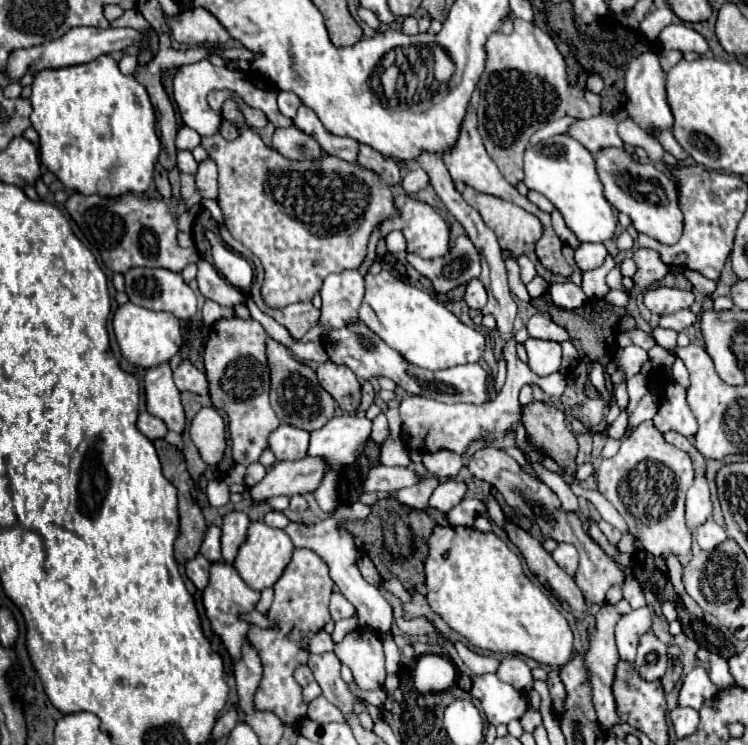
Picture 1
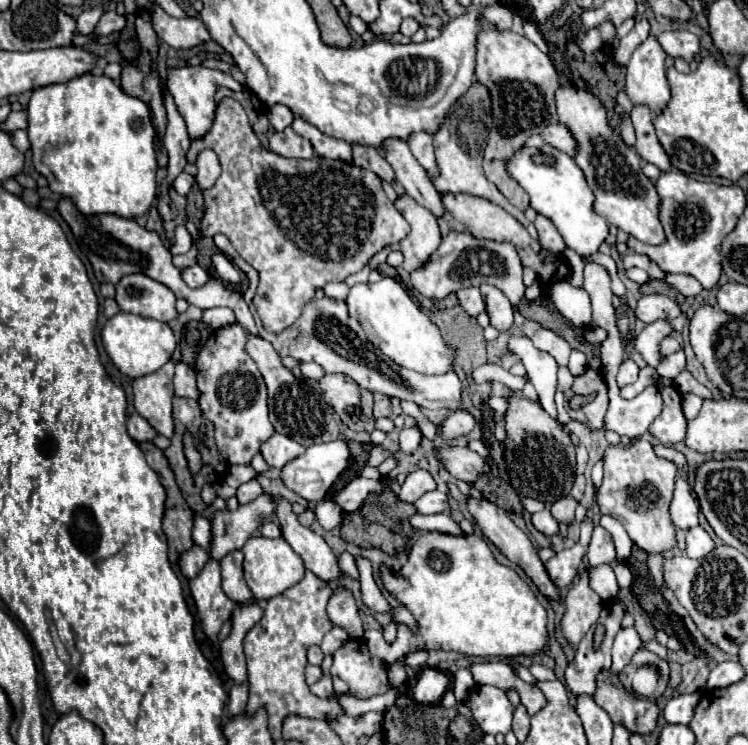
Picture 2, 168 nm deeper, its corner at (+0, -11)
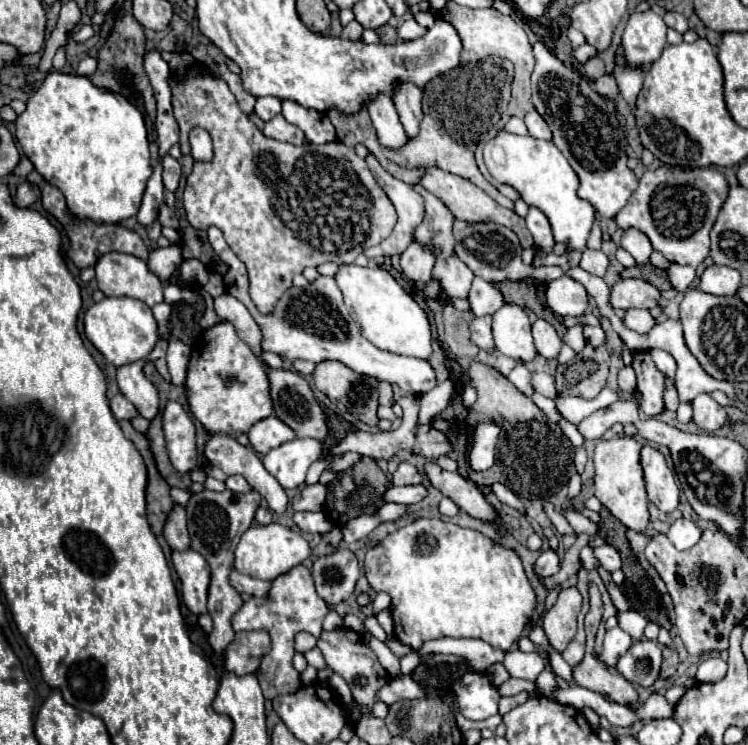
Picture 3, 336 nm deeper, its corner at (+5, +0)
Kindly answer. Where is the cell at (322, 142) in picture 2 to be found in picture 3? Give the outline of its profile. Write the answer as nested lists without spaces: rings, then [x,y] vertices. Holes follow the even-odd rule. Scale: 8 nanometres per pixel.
[[[282,101],[282,115],[288,123],[300,127],[310,143],[330,143],[336,139],[334,125],[330,123],[326,113],[316,109],[306,109],[296,101]]]

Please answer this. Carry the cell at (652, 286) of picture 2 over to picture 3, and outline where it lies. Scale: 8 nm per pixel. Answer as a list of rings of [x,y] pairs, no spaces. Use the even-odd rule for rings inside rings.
[[[646,263],[646,265],[634,265],[632,269],[624,269],[620,275],[622,277],[642,277],[644,281],[656,285],[656,289],[660,289],[660,291],[668,291],[670,289],[668,275],[662,269],[652,267],[650,263]]]

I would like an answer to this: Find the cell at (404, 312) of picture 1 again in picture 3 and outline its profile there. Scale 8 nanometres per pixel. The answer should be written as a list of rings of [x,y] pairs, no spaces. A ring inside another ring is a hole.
[[[340,265],[334,275],[344,303],[354,311],[356,321],[362,327],[362,337],[368,339],[378,349],[428,359],[432,353],[432,337],[430,337],[430,323],[422,307],[394,281],[394,277],[386,269],[370,269],[358,265]]]

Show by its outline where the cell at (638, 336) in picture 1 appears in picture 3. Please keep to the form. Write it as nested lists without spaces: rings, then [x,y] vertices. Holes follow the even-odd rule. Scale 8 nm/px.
[[[698,395],[692,401],[692,407],[694,407],[694,423],[700,429],[716,431],[728,423],[724,407],[720,407],[710,395]]]

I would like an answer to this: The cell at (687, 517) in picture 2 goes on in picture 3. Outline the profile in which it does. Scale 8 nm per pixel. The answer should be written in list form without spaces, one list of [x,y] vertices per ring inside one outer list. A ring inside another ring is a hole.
[[[650,445],[642,447],[640,463],[644,469],[644,481],[648,489],[648,499],[664,513],[672,513],[680,501],[680,489],[674,477],[674,471],[666,465],[666,459],[660,451]]]

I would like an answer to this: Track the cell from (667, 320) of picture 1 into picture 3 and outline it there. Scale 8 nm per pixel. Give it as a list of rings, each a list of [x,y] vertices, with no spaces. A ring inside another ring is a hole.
[[[628,309],[622,321],[624,321],[624,325],[628,329],[638,331],[638,333],[648,333],[656,325],[654,317],[646,309]]]

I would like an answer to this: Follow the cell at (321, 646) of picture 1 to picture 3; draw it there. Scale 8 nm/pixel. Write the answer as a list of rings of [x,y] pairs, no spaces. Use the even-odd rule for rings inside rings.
[[[298,633],[294,637],[294,643],[296,643],[296,651],[304,653],[304,651],[310,651],[312,647],[316,647],[316,637],[310,633]]]

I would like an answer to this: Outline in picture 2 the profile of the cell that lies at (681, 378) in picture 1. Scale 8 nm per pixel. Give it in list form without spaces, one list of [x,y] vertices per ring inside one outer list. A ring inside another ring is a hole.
[[[683,394],[683,412],[685,412],[687,420],[691,420],[691,418],[695,418],[699,414],[701,402],[703,400],[699,396],[695,396],[695,394]]]

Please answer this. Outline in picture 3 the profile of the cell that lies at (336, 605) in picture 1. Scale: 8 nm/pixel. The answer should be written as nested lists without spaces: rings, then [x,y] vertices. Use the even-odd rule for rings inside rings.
[[[336,549],[330,555],[314,559],[312,579],[316,593],[328,603],[338,605],[354,593],[354,585],[360,577],[358,559],[350,549]]]

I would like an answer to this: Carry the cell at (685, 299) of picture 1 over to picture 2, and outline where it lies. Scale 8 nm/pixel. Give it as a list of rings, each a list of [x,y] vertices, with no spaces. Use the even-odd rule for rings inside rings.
[[[651,294],[651,296],[641,296],[635,308],[635,316],[643,322],[657,322],[657,320],[673,320],[681,314],[681,308],[675,300],[661,296],[661,294]]]

